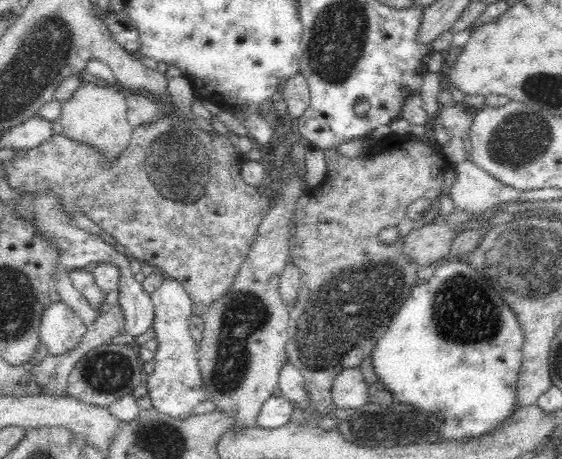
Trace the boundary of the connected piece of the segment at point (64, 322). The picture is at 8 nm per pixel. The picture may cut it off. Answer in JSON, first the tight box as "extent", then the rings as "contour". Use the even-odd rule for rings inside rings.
{"extent":[39,301,87,355],"contour":[[[54,301],[42,312],[39,338],[48,354],[58,355],[76,347],[86,330],[87,325],[70,306]]]}

